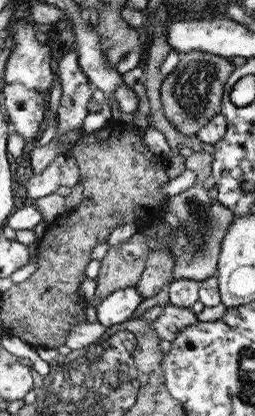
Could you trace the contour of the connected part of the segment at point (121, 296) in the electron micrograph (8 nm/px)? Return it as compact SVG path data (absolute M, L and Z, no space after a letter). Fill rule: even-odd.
M136 286L119 288L98 303L91 313L91 318L110 327L128 321L142 301L144 297Z

